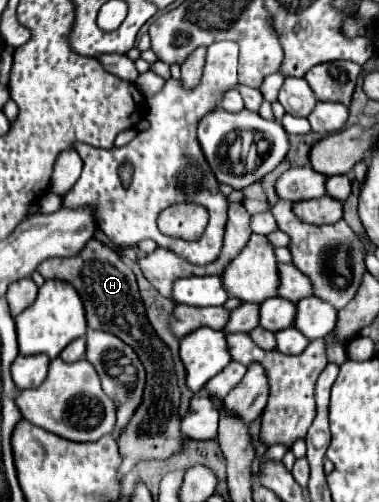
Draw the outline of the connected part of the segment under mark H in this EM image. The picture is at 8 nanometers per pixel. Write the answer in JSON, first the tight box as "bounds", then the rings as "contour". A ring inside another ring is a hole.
{"bounds":[37,239,185,473],"contour":[[[91,239],[79,255],[67,259],[47,259],[39,265],[37,271],[45,279],[61,279],[71,283],[83,299],[87,311],[87,325],[91,329],[103,329],[107,333],[113,333],[115,337],[131,345],[147,371],[143,403],[139,405],[139,411],[135,411],[135,419],[131,419],[127,431],[123,431],[123,435],[117,435],[117,445],[121,457],[125,459],[125,473],[129,473],[139,461],[163,461],[183,451],[185,435],[179,431],[181,389],[175,375],[175,361],[171,349],[153,331],[137,289],[137,279],[133,271],[121,261],[117,251],[97,239]]]}

